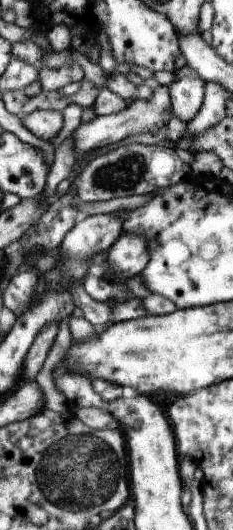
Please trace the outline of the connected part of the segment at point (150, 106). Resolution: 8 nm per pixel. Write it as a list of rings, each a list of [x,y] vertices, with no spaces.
[[[165,85],[156,86],[151,99],[133,98],[129,107],[119,113],[97,116],[90,123],[81,124],[73,134],[73,149],[76,155],[85,155],[91,149],[101,149],[108,145],[118,143],[129,136],[151,133],[155,134],[162,128],[167,127],[171,120],[171,101],[169,87]]]

